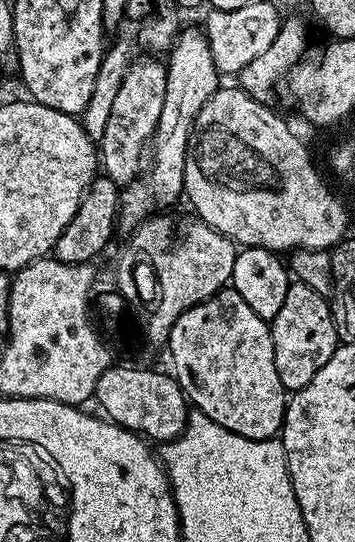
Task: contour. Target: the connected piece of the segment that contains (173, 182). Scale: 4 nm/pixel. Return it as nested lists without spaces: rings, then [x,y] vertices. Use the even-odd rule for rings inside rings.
[[[199,26],[187,27],[177,34],[175,43],[166,55],[166,99],[162,101],[162,114],[158,116],[156,132],[150,140],[152,164],[148,171],[146,167],[135,179],[123,184],[118,195],[118,219],[128,229],[155,216],[159,207],[168,207],[176,198],[181,198],[192,122],[202,105],[206,105],[209,97],[222,86],[222,72],[214,65],[207,35]]]

